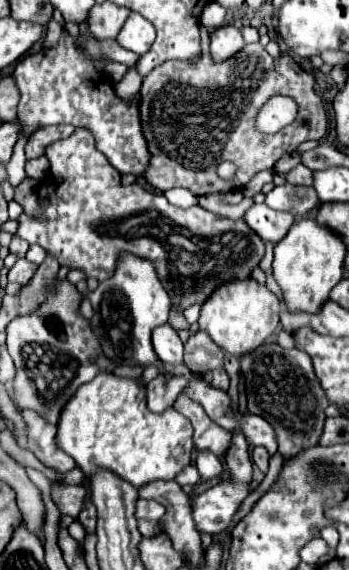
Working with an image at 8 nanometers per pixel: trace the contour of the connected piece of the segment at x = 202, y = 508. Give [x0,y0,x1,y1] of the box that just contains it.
[191,433,253,535]

